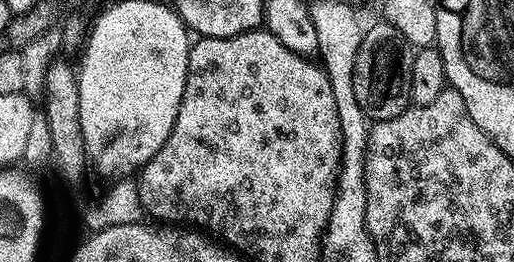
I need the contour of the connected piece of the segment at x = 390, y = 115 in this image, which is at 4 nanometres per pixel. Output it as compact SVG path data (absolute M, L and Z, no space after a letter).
M383 19L378 25L364 30L361 46L355 59L355 99L359 99L359 107L363 107L370 122L395 119L405 109L410 108L410 91L412 85L412 63L414 59L414 46L409 45L395 31L395 27L388 25Z

